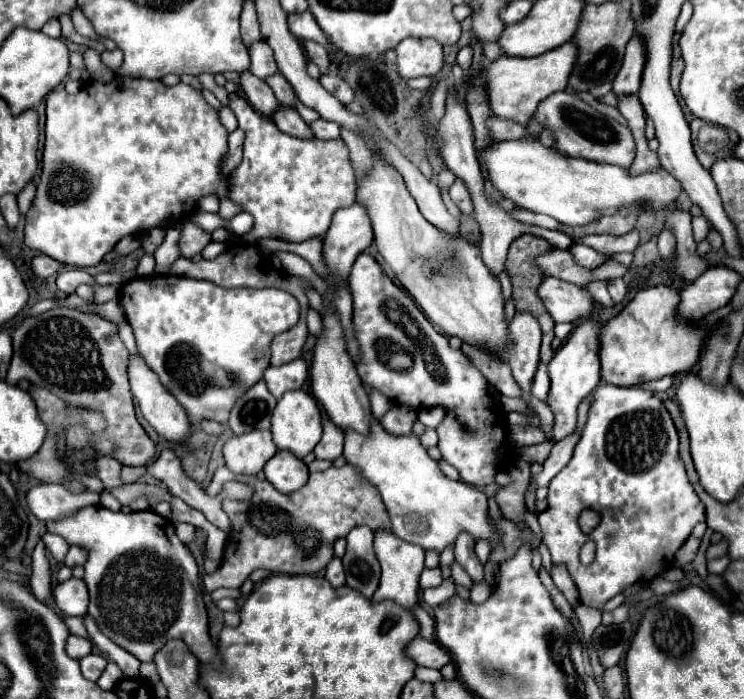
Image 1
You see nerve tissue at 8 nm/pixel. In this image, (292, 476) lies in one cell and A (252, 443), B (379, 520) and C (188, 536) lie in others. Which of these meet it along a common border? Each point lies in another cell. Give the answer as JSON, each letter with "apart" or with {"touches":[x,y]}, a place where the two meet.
{"A":{"touches":[268,460]},"B":{"touches":[282,492]},"C":"apart"}

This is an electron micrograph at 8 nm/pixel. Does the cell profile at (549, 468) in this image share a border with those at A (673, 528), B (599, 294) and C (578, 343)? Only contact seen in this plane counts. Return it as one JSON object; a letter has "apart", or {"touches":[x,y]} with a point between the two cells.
{"A":{"touches":[567,461]},"B":"apart","C":{"touches":[565,437]}}

